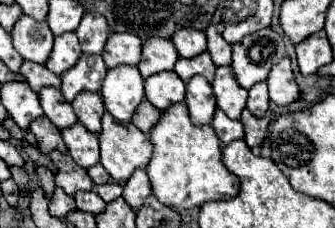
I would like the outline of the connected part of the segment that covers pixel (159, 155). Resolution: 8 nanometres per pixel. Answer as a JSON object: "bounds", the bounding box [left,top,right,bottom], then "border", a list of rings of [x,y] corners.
{"bounds":[147,102,239,210],"border":[[[185,102],[169,106],[151,128],[153,158],[147,164],[153,196],[175,210],[191,210],[207,200],[227,200],[239,192],[239,180],[221,162],[221,142],[211,126],[193,126]]]}

